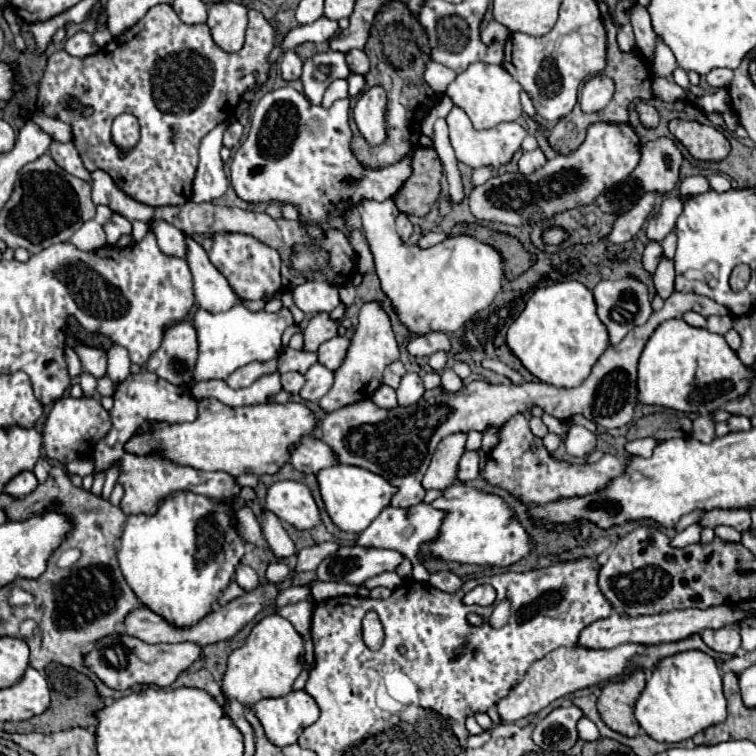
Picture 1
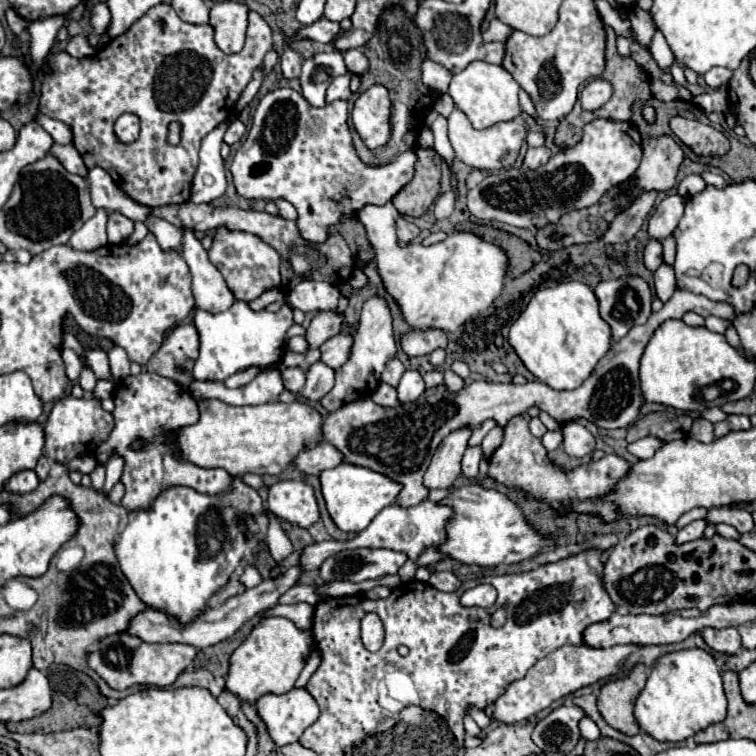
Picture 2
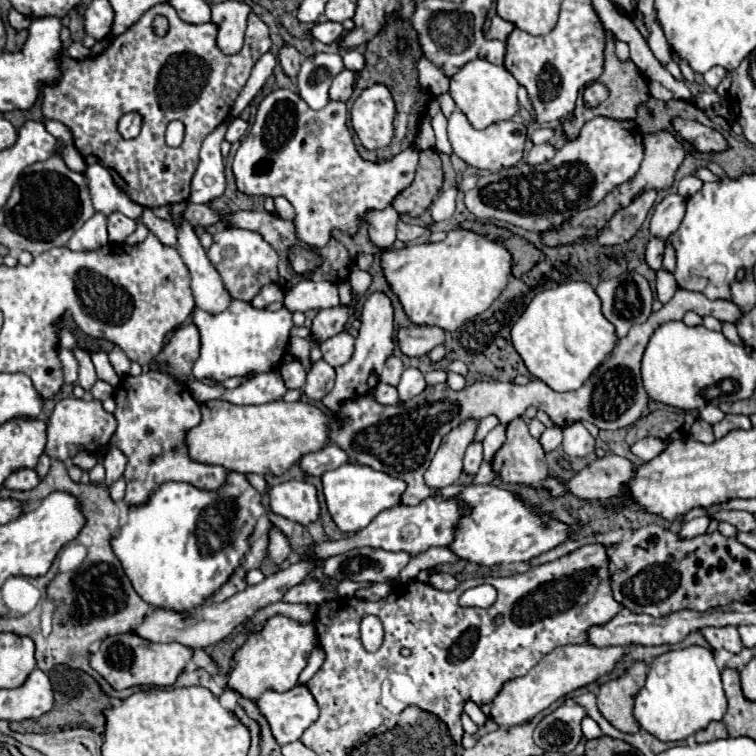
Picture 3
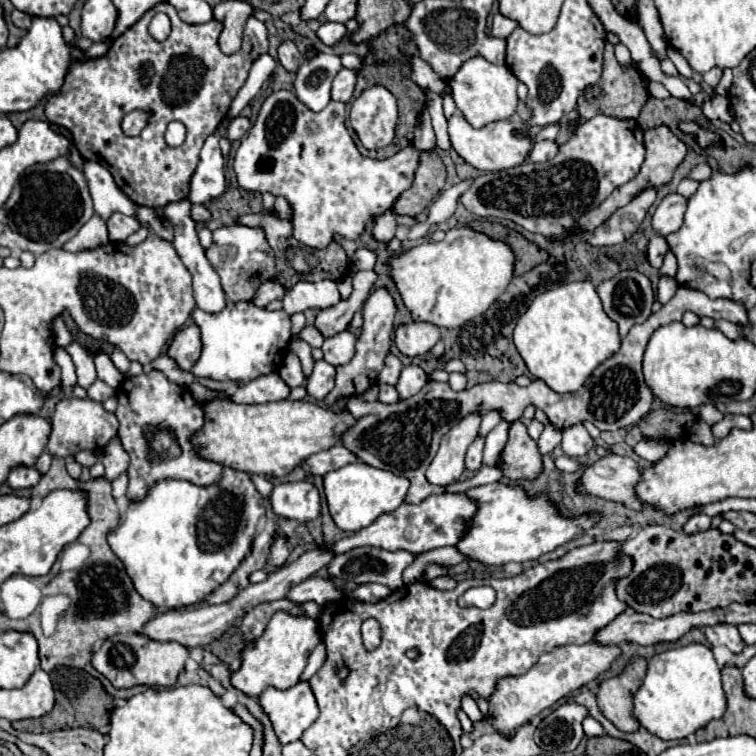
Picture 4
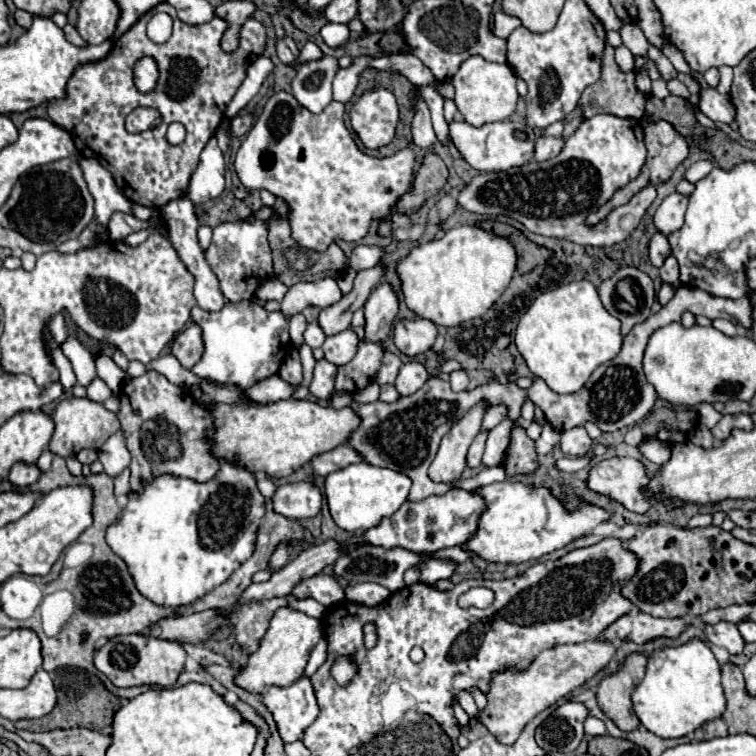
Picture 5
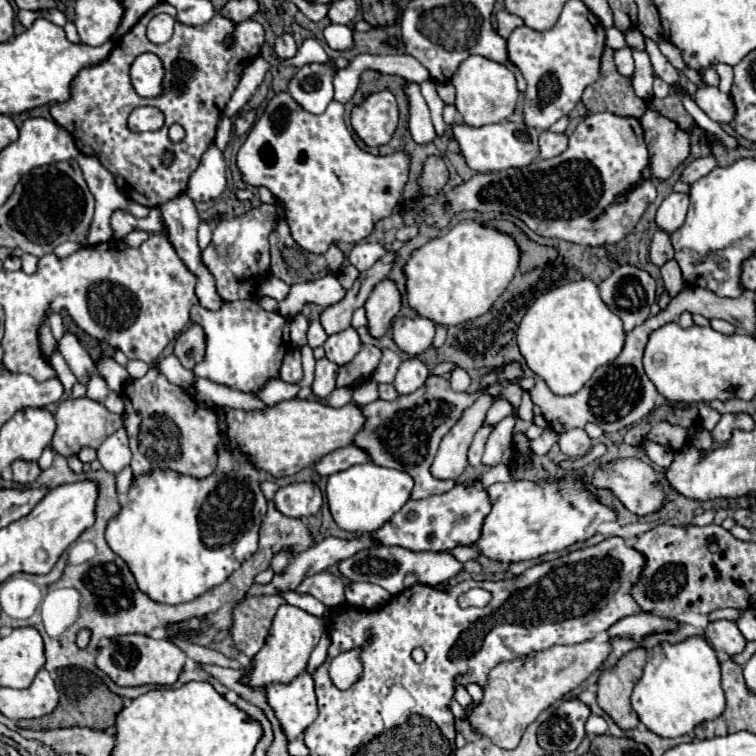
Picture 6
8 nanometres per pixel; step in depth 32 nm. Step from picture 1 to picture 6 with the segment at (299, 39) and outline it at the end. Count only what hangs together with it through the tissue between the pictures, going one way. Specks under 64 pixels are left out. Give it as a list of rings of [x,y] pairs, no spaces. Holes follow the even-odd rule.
[[[330,24],[326,30],[324,30],[324,38],[328,42],[328,46],[332,50],[338,50],[338,52],[346,52],[350,48],[354,48],[354,34],[348,26],[342,26],[342,24]]]

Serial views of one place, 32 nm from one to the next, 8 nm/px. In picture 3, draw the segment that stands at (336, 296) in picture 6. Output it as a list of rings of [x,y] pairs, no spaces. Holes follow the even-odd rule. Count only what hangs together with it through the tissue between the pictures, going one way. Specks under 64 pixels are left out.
[[[302,280],[290,288],[284,296],[284,306],[288,312],[306,312],[306,310],[324,310],[340,304],[338,288],[334,282],[322,280]]]

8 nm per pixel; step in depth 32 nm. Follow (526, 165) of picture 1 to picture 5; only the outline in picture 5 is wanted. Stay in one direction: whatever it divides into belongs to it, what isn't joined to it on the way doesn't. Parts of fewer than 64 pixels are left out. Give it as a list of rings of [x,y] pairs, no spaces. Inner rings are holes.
[[[540,134],[536,140],[536,160],[550,160],[558,156],[564,148],[564,138],[560,136],[544,136]]]

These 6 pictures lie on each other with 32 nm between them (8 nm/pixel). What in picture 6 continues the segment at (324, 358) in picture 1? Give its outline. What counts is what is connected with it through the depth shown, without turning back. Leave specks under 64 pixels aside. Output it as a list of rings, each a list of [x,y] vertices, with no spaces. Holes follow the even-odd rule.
[[[350,326],[338,334],[332,334],[326,344],[324,344],[324,350],[326,350],[326,358],[336,362],[338,366],[344,366],[348,364],[360,350],[362,342],[360,342],[360,336],[358,332]]]

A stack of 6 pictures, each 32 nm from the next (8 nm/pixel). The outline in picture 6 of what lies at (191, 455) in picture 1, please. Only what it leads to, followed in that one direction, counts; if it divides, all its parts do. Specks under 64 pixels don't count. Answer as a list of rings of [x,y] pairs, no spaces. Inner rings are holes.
[[[286,400],[276,408],[266,408],[264,412],[242,412],[232,408],[222,408],[228,420],[228,442],[230,446],[240,446],[244,452],[256,460],[260,470],[270,472],[274,478],[292,476],[308,466],[314,466],[326,454],[350,446],[356,434],[364,428],[366,416],[362,408],[354,402],[332,408],[318,400]]]

